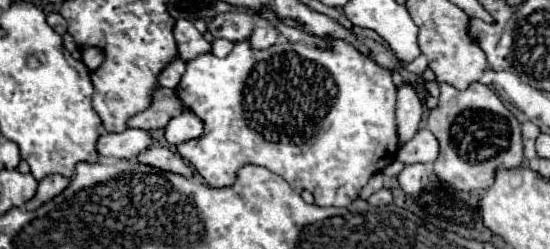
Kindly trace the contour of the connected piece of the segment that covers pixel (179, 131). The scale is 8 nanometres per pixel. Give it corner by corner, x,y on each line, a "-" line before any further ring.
184,110
180,116
176,116
168,122
164,136
166,136
166,142
174,144
174,146
194,140
194,138
202,136
202,120
196,114
192,114
190,110

